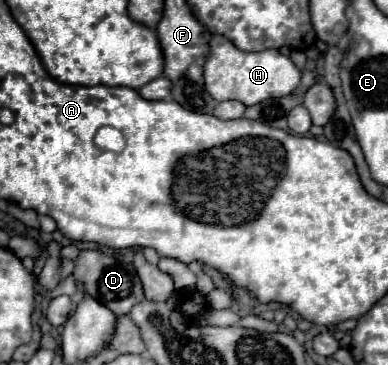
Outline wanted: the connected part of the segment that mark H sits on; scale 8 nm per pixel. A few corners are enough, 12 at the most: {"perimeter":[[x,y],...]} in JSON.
{"perimeter":[[211,38],[205,88],[245,106],[291,94],[299,68],[279,50]]}

